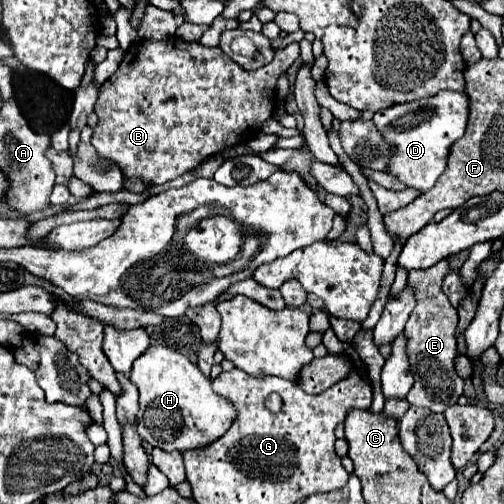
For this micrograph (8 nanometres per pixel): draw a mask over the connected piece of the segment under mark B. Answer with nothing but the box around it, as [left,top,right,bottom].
[91,36,299,184]

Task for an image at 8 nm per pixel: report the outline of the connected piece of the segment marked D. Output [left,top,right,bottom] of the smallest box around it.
[373,88,469,192]

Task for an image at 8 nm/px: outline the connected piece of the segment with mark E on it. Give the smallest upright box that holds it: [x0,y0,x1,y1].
[405,258,463,412]

